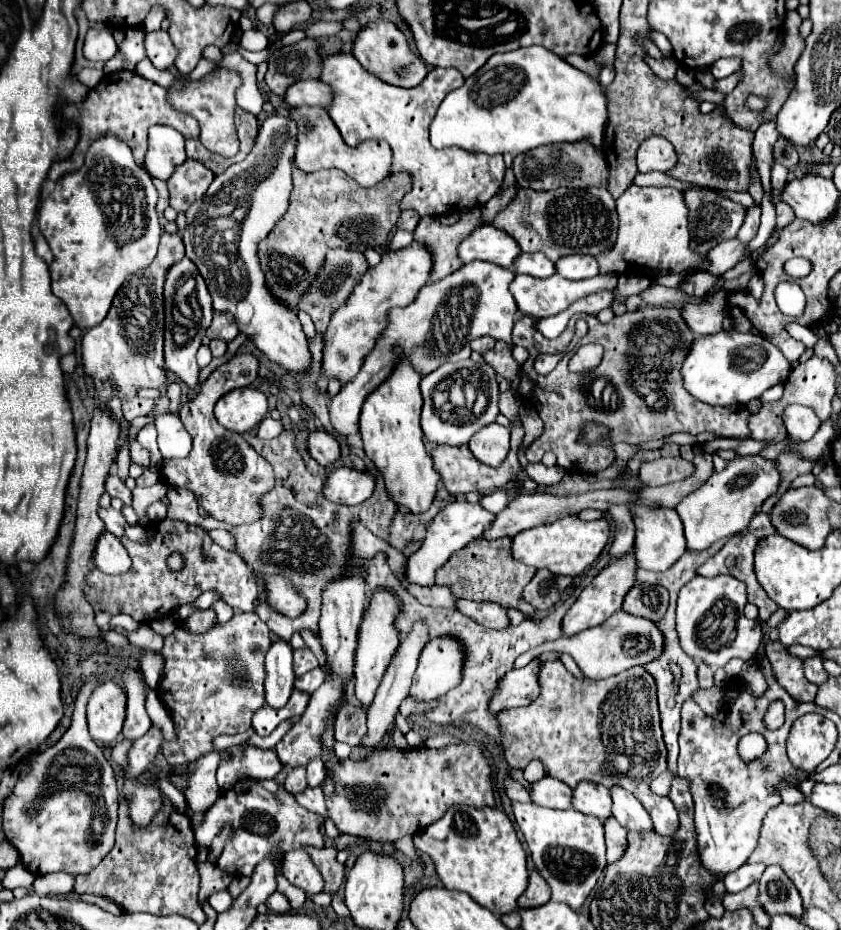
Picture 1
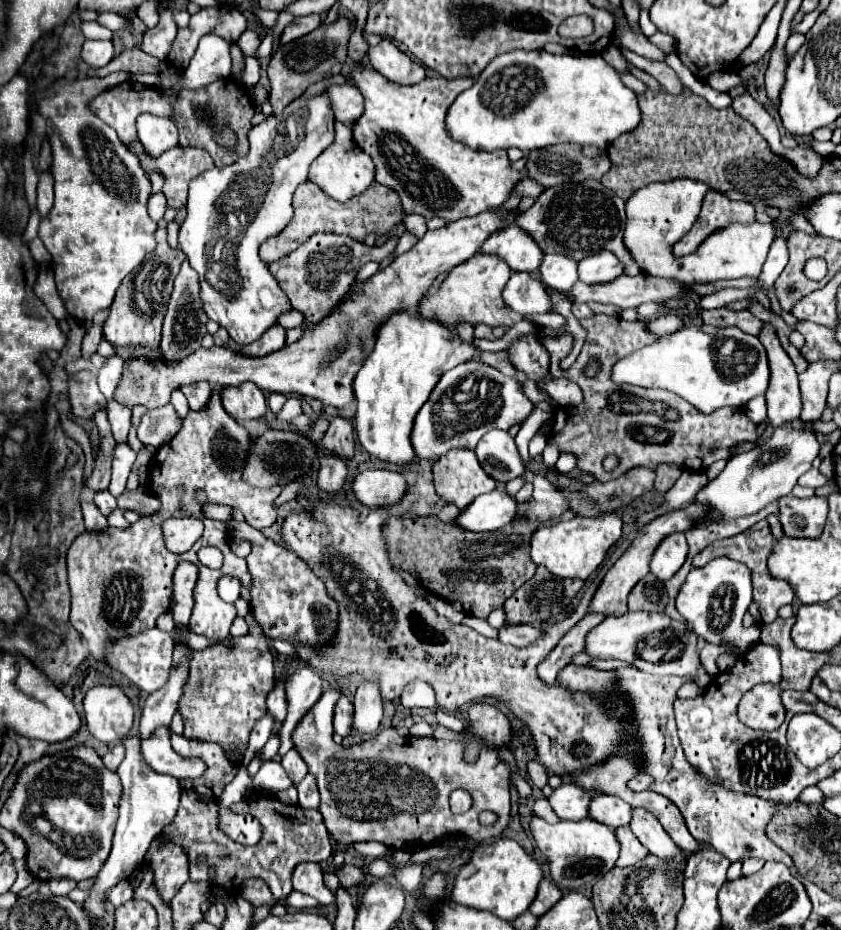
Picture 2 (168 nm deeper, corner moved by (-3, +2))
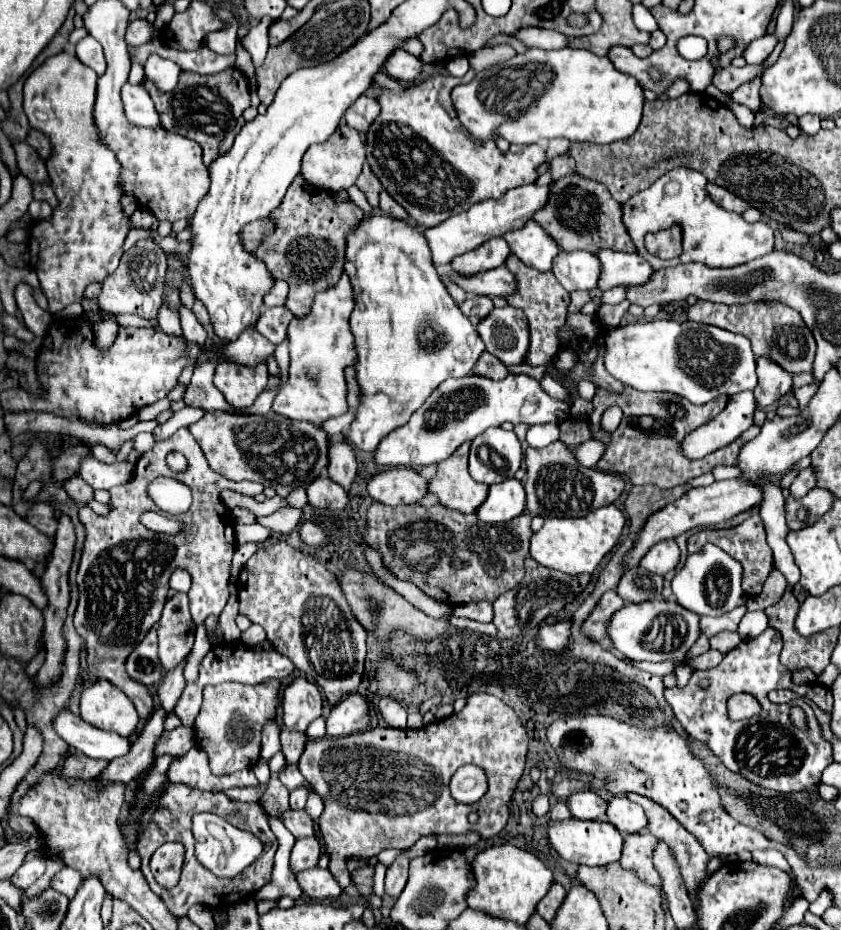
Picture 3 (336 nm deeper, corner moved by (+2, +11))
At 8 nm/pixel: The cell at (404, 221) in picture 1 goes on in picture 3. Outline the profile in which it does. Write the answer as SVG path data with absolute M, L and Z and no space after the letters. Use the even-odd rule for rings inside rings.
M299 174L289 186L281 206L269 218L275 220L277 230L275 234L267 236L267 242L263 242L263 246L259 246L259 250L253 254L267 266L273 278L281 278L289 284L285 306L297 318L305 318L311 312L313 296L329 290L341 278L347 236L365 218L365 214L353 202L335 204L331 200L331 192L313 188Z

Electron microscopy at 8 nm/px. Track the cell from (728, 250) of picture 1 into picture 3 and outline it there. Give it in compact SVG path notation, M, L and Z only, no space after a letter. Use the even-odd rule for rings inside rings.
M675 168L623 204L623 224L637 248L637 254L643 256L655 270L687 262L701 262L713 268L729 268L745 264L773 250L773 230L767 222L759 220L749 224L741 214L727 212L717 206L709 198L705 184L707 178L701 172L691 168ZM673 224L681 224L683 228L683 254L673 260L661 260L649 254L643 240L645 234L671 228Z

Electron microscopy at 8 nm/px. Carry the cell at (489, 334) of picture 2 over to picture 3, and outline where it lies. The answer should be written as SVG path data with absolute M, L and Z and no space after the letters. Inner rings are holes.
M469 296L463 304L461 304L461 312L467 314L467 318L477 326L481 320L485 320L489 316L489 312L493 310L493 300L487 296Z

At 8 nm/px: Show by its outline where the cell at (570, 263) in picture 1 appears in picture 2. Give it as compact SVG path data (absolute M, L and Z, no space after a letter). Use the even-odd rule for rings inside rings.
M602 251L582 259L578 263L578 273L580 273L580 281L588 285L610 283L612 279L624 275L624 265L616 259L616 255Z

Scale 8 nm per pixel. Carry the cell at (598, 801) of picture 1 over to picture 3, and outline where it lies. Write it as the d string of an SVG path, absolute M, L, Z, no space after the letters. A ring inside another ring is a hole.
M609 796L605 820L611 822L621 834L641 832L647 826L647 816L643 808L625 796Z

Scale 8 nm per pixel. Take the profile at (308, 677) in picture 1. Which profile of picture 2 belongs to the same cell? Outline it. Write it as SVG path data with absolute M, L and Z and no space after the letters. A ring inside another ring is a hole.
M298 667L286 681L286 699L288 699L288 715L280 729L280 749L278 755L286 755L286 751L294 745L292 733L302 717L312 709L322 695L320 675L310 667Z

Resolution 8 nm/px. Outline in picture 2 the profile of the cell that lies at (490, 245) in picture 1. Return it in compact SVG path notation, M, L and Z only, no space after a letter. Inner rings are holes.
M516 225L494 233L484 243L482 253L500 255L504 261L508 261L512 271L526 271L526 273L536 271L540 267L540 259L544 257L536 241Z

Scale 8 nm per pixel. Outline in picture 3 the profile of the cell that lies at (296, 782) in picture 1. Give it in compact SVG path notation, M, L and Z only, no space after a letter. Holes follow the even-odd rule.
M281 730L281 752L285 754L287 764L297 764L303 748L305 748L307 736L303 732L293 732L293 730Z

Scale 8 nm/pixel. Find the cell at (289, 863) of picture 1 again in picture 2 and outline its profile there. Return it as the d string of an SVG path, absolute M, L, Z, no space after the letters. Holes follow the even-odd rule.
M300 863L292 873L294 889L318 899L322 905L334 901L334 893L322 881L322 869L318 863Z

